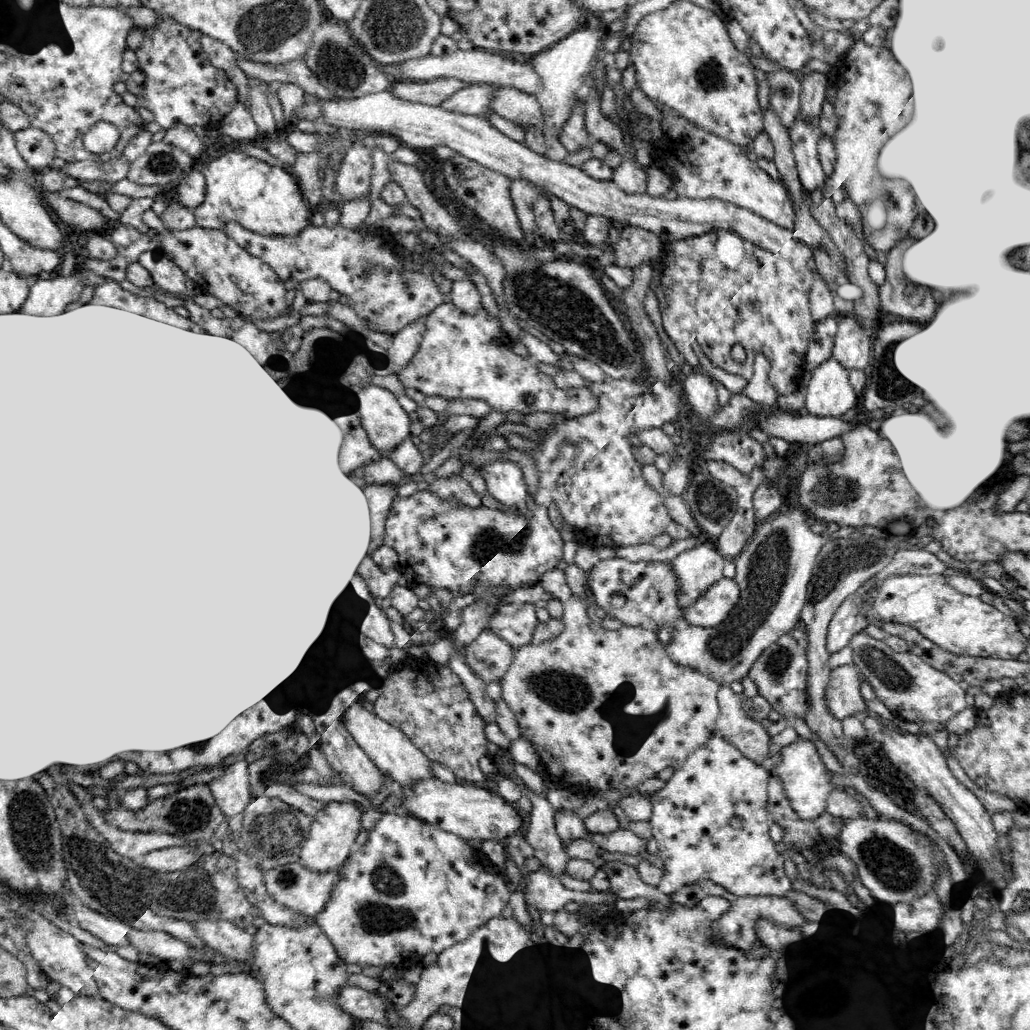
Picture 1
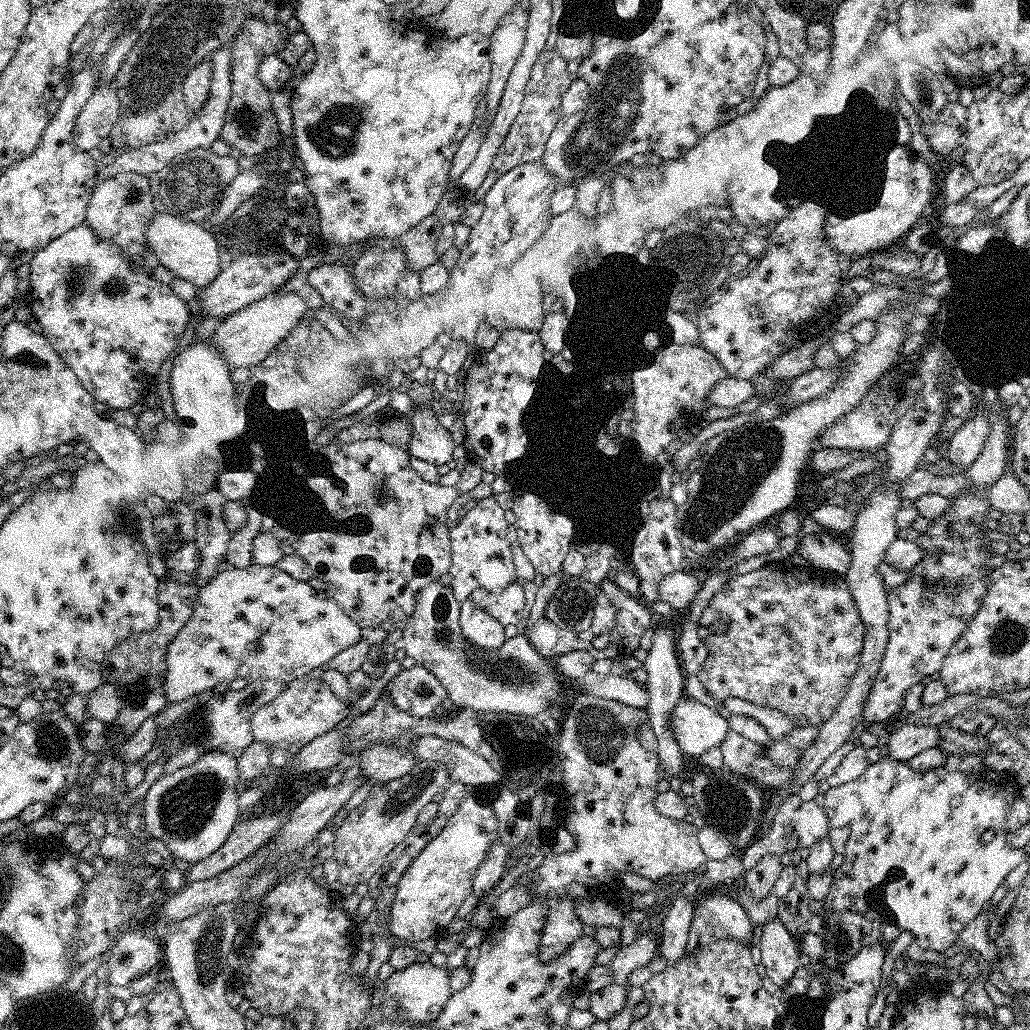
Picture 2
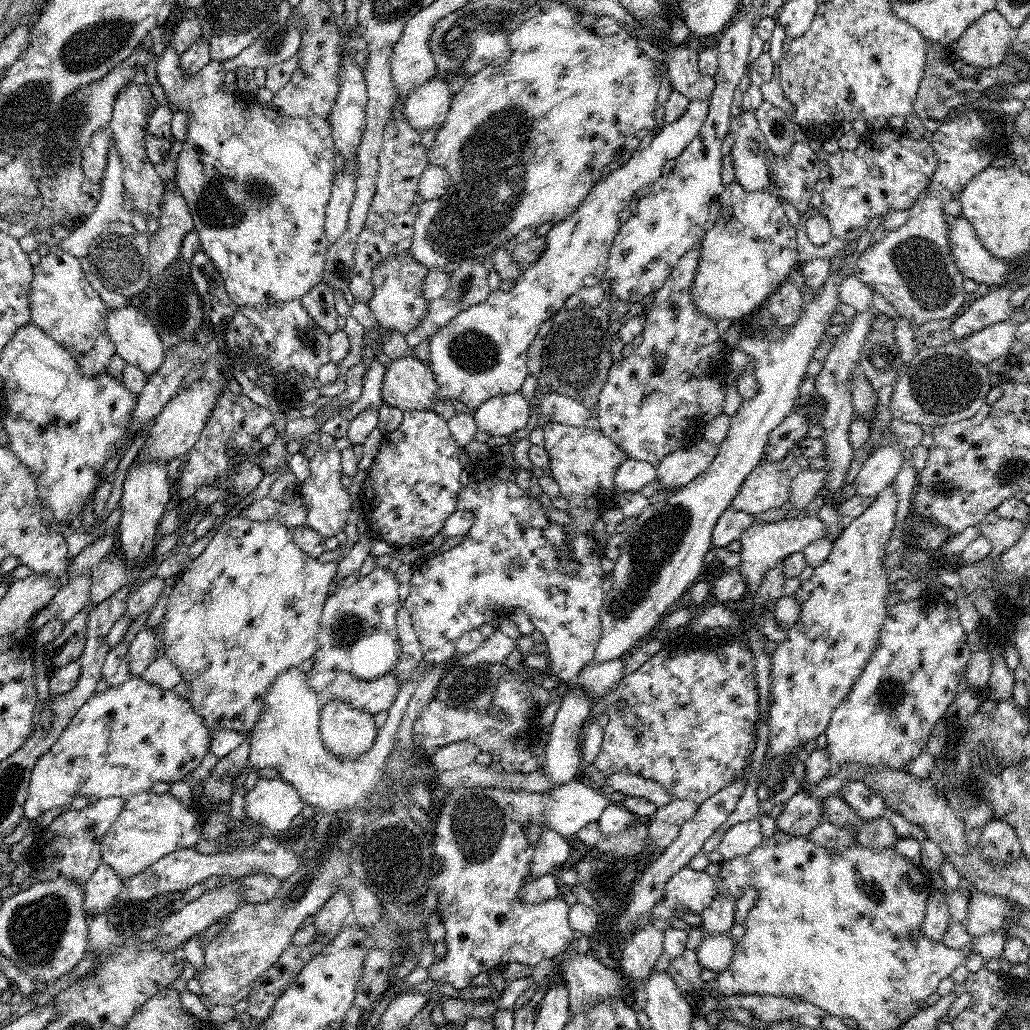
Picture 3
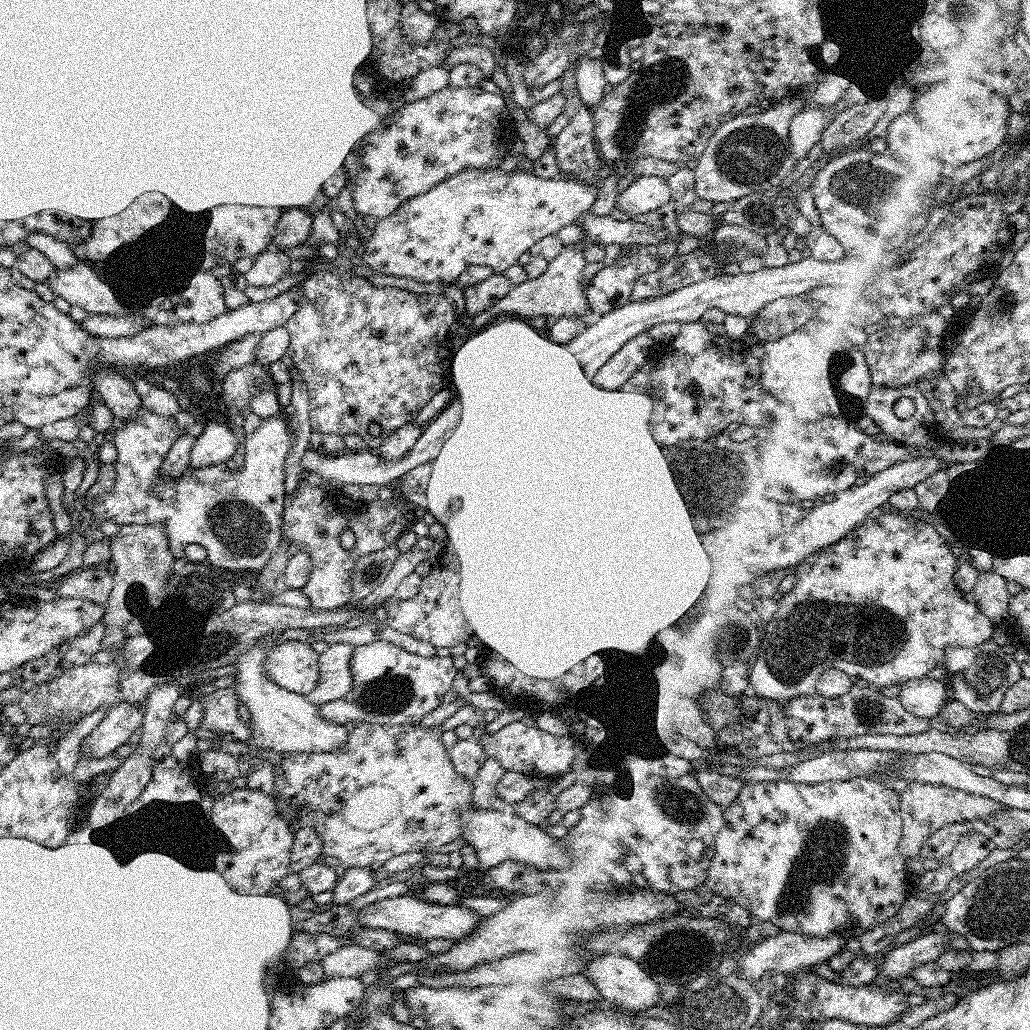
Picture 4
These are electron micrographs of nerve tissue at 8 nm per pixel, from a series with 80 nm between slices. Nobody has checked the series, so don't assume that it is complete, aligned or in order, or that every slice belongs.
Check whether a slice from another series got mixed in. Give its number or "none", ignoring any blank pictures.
none

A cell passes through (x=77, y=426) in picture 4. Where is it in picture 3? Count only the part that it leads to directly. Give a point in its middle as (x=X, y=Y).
(x=525, y=1019)

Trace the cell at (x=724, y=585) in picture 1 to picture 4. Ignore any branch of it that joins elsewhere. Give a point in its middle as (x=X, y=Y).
(x=291, y=662)

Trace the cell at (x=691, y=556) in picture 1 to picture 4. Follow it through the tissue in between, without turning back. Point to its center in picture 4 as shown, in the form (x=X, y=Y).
(x=335, y=682)

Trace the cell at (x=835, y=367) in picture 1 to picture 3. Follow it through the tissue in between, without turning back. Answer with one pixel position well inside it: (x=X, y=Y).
(x=480, y=889)

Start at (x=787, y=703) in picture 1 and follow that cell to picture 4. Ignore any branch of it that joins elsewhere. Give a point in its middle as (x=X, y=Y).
(x=219, y=712)

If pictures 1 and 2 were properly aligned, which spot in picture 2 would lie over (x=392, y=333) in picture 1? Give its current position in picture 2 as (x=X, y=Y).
(x=702, y=321)

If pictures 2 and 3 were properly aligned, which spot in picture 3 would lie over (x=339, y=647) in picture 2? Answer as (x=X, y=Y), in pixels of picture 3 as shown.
(x=189, y=760)

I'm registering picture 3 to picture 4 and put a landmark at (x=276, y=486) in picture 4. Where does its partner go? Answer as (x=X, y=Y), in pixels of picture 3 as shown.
(x=529, y=794)

